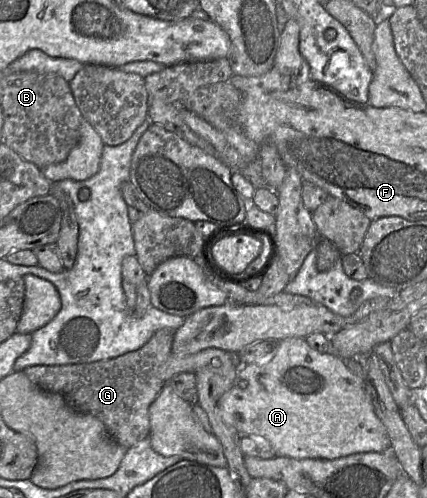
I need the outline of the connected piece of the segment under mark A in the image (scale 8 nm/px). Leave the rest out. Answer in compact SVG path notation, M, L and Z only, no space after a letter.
M287 338L278 342L276 353L268 362L242 365L238 370L232 387L221 397L219 409L223 420L239 435L266 440L271 445L276 457L335 460L356 453L391 451L391 442L386 428L375 413L371 398L366 391L365 383L345 366L342 358L334 354L315 351L308 346L303 338Z

